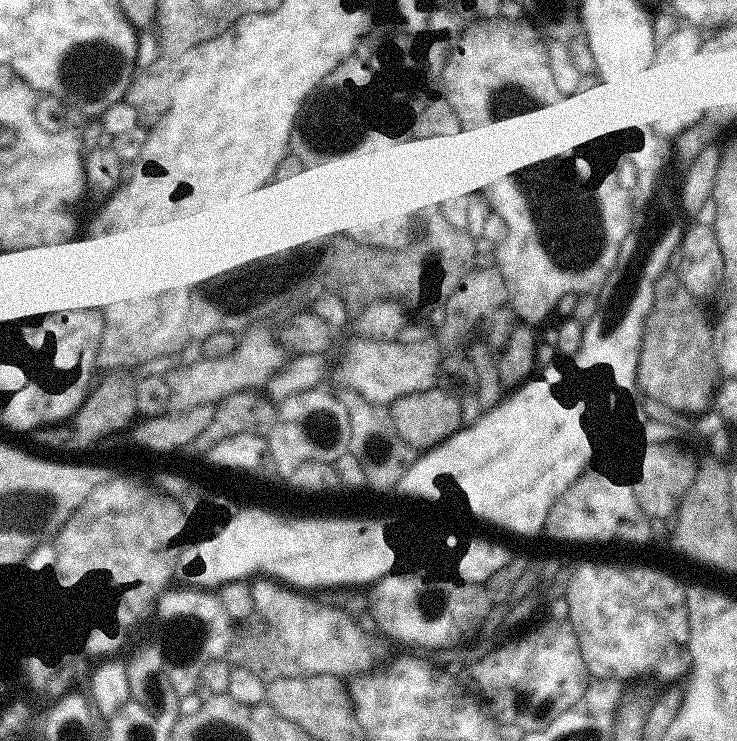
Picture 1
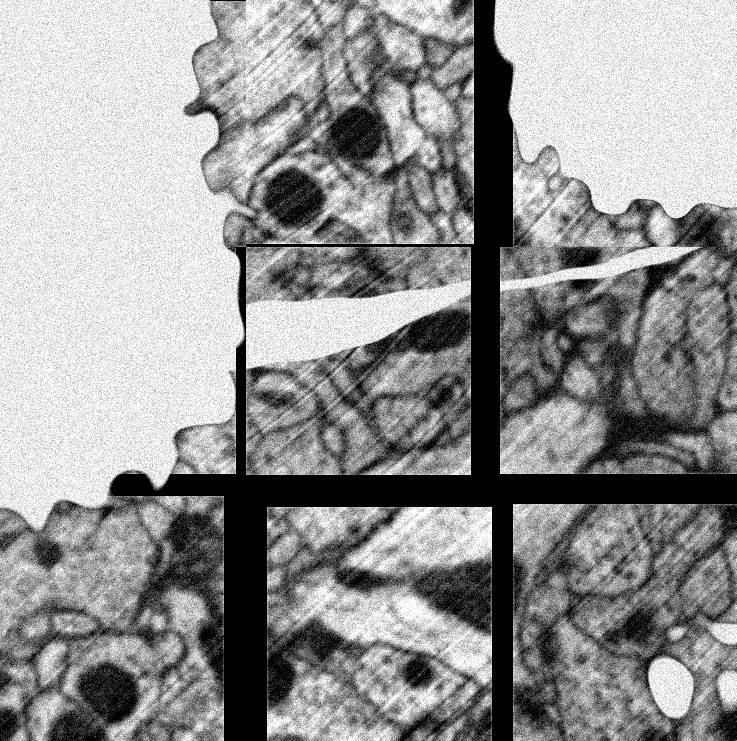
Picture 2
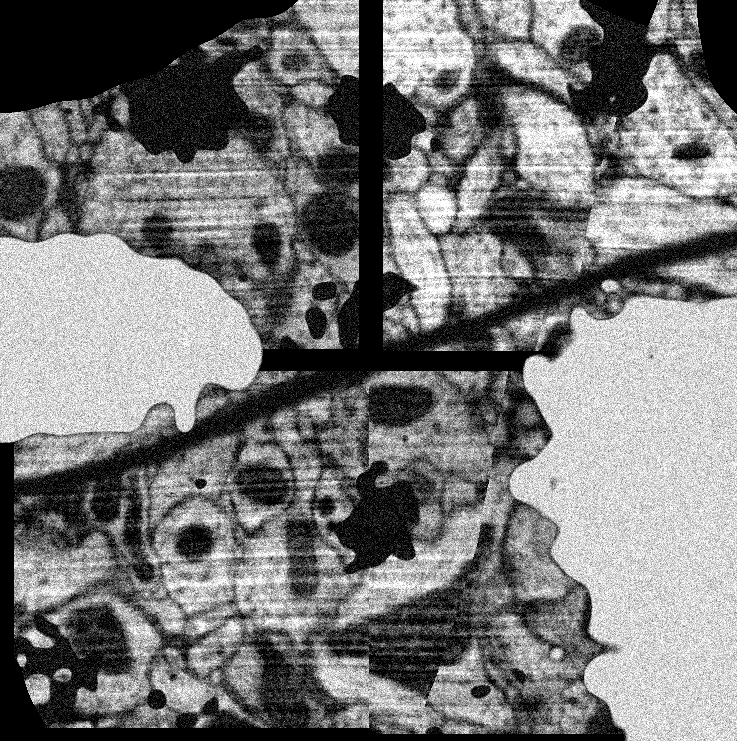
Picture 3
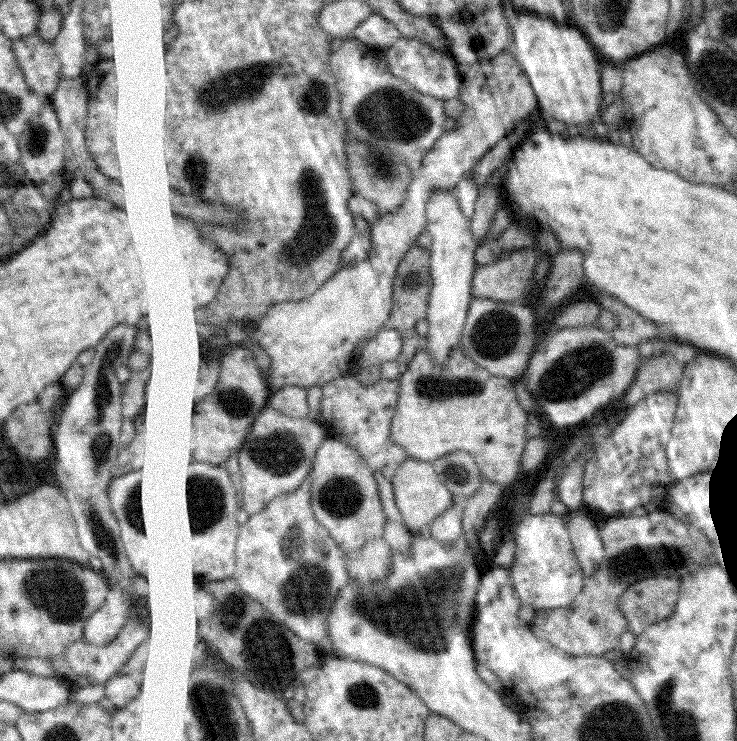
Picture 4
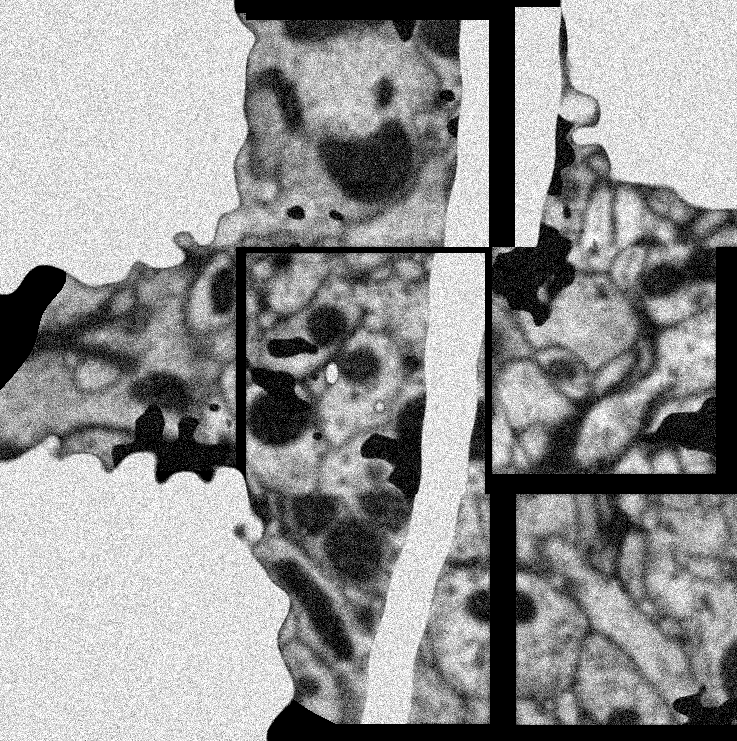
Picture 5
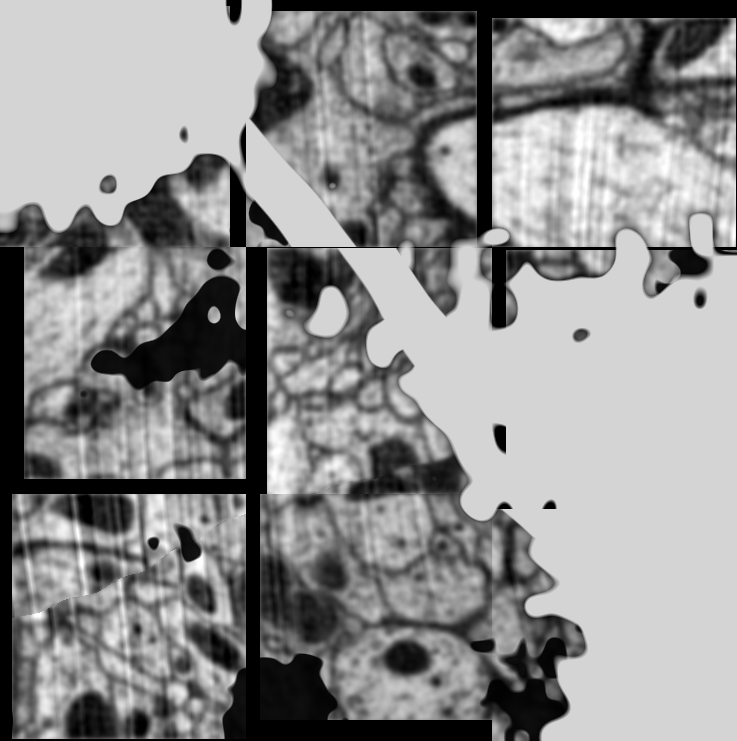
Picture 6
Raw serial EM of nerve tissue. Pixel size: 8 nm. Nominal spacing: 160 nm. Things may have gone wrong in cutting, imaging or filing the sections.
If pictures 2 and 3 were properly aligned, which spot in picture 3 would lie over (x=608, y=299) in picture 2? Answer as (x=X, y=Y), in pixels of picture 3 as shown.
(x=559, y=323)

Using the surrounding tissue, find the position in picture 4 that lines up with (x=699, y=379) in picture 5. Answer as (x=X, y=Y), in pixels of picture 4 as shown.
(x=603, y=481)

